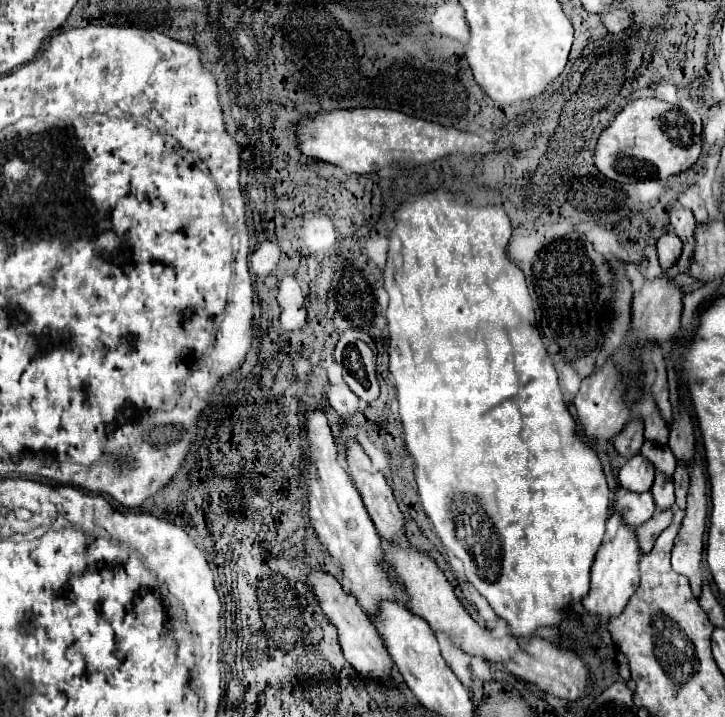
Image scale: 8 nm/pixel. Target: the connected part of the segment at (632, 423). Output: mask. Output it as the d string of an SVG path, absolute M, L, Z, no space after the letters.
M642 418L628 420L628 426L614 438L614 446L622 456L632 456L640 452L640 446L644 442L644 422Z

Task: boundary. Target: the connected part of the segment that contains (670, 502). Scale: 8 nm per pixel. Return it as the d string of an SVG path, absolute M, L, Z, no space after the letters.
M660 472L656 474L656 480L650 492L654 494L654 502L660 510L674 506L674 482L672 478L666 478L666 474L660 474Z

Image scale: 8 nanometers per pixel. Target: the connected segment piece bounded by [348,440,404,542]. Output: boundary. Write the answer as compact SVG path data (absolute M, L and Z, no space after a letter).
M348 442L348 474L352 476L358 492L362 494L362 500L364 500L364 506L372 518L372 522L376 524L376 530L380 534L382 540L386 542L400 542L402 536L404 536L404 516L394 500L394 494L392 494L392 488L386 484L384 476L372 466L370 458L366 456L366 452L362 450L362 446L358 442Z

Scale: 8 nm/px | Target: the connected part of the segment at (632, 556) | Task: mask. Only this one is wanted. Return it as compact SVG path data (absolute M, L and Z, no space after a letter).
M620 524L614 540L600 546L594 564L592 564L592 580L590 580L590 592L582 600L584 608L590 614L602 616L602 622L606 622L610 616L618 616L622 608L628 604L630 596L636 592L640 574L638 574L638 562L640 562L640 546L636 538L636 528L628 524Z

